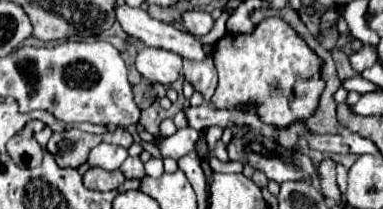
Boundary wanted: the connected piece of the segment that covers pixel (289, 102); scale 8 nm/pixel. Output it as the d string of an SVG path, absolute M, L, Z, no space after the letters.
M279 17L265 19L255 27L253 35L227 33L217 41L213 61L219 71L219 87L211 105L219 109L241 109L241 103L253 101L261 121L277 127L287 127L297 119L313 115L325 87L321 79L321 59L289 23Z

